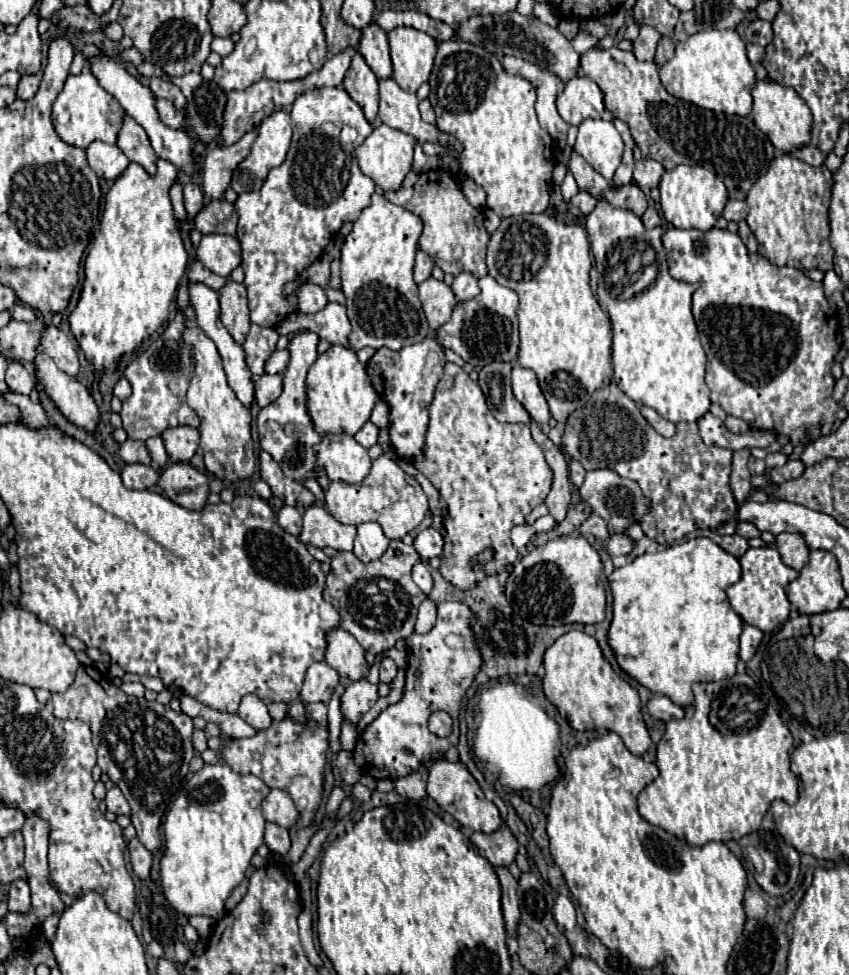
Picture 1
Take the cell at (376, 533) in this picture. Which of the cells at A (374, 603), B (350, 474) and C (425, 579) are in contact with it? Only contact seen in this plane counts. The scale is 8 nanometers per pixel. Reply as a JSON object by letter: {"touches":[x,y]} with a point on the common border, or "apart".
{"A":{"touches":[373,559]},"B":"apart","C":"apart"}

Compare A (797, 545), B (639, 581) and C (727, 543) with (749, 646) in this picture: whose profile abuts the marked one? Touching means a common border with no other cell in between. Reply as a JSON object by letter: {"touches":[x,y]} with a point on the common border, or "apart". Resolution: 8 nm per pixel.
{"A":"apart","B":{"touches":[739,641]},"C":"apart"}

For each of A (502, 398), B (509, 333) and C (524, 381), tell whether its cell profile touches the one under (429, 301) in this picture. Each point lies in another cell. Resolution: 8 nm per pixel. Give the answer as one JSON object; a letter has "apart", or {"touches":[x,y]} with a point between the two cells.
{"A":"apart","B":{"touches":[450,317]},"C":"apart"}

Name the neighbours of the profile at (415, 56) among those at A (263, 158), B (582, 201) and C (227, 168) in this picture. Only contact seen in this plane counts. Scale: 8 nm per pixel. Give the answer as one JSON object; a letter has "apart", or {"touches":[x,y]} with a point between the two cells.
{"A":"apart","B":"apart","C":"apart"}

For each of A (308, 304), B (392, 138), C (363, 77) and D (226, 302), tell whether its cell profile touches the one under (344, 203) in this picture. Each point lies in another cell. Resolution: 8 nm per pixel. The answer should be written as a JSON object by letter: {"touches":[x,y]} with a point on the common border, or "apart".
{"A":{"touches":[296,301]},"B":{"touches":[358,164]},"C":{"touches":[357,104]},"D":{"touches":[247,302]}}

